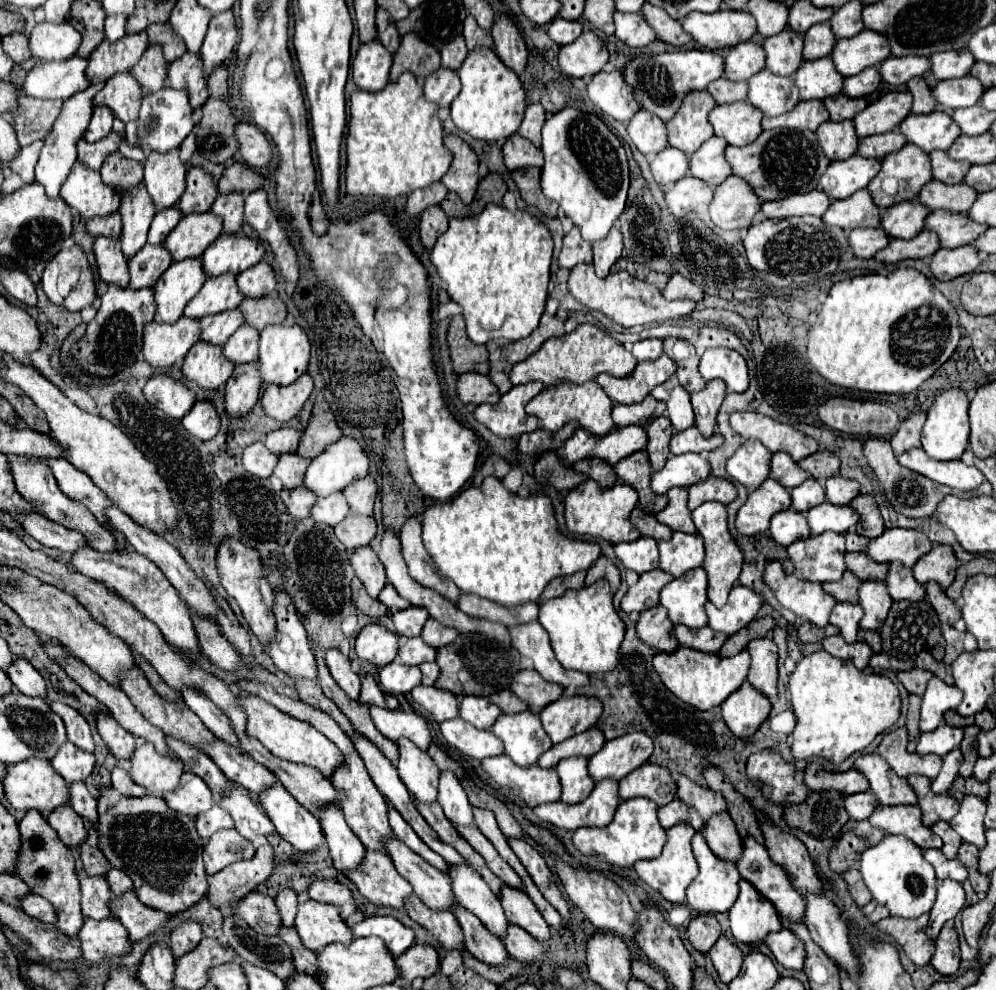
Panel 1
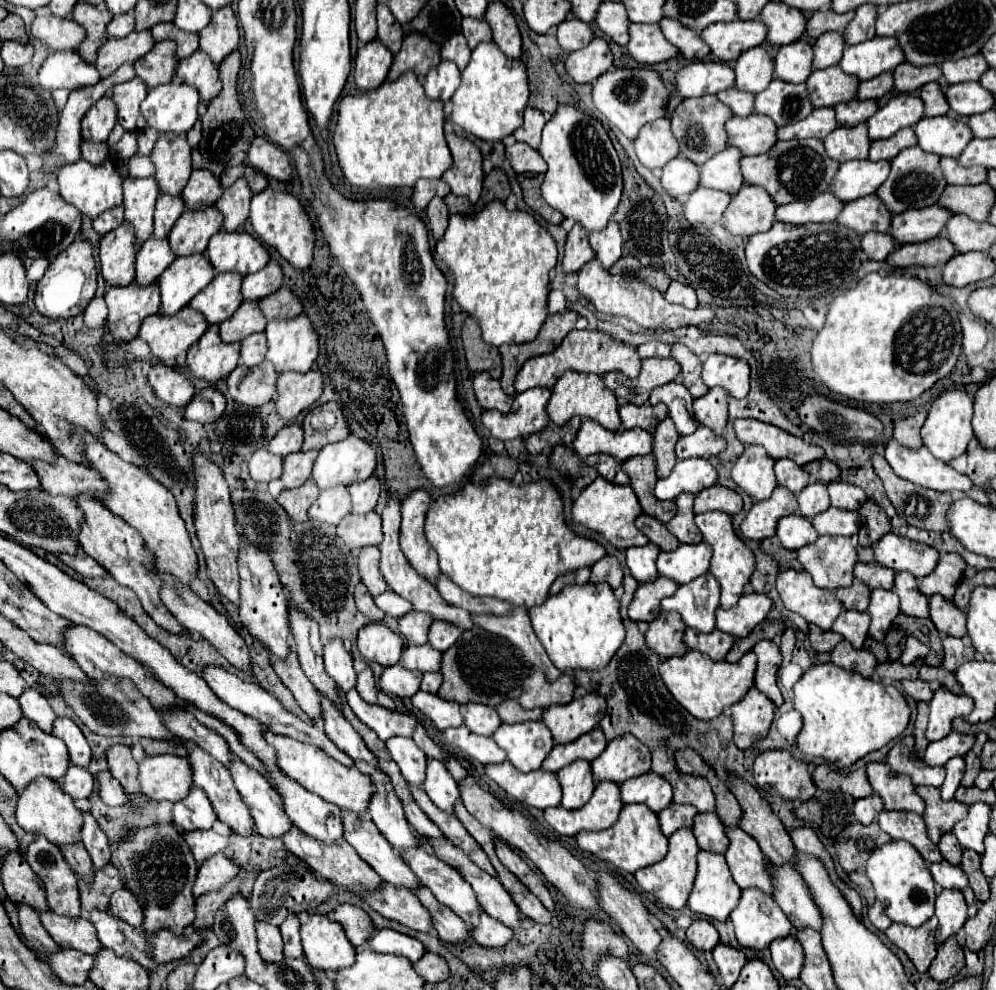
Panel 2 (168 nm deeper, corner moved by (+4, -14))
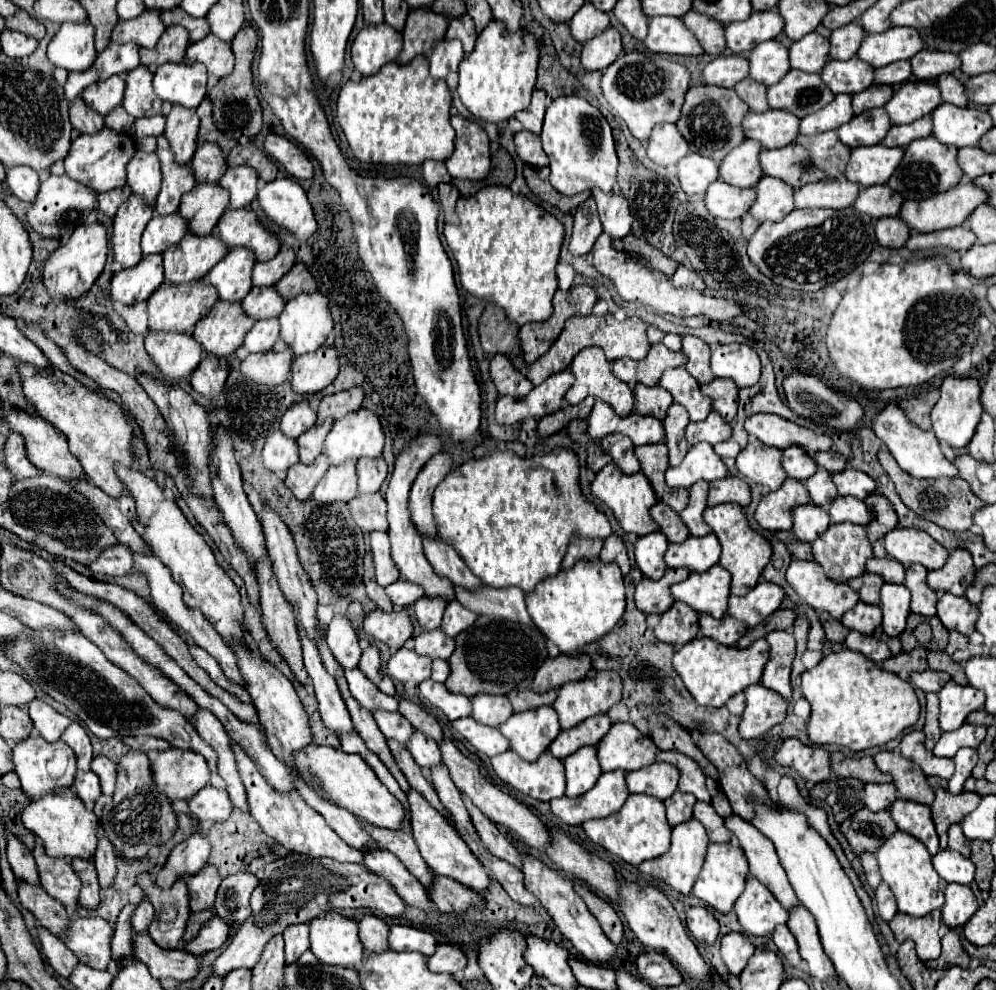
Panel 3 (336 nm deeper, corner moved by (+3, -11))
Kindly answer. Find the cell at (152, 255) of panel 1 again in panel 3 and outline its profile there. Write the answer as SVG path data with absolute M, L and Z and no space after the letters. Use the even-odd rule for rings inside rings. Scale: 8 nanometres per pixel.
M169 215L169 217L153 217L145 231L143 231L143 257L159 255L169 247L175 247L183 235L185 235L185 223L181 223L181 215Z

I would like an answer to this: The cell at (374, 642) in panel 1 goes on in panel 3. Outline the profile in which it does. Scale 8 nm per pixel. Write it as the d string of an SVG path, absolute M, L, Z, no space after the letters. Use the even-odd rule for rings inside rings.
M371 611L365 615L363 631L373 643L383 643L393 651L401 649L403 643L413 635L413 623L407 615L407 611Z

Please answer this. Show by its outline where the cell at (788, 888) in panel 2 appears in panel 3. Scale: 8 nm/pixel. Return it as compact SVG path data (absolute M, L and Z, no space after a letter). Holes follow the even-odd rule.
M737 815L733 819L727 819L725 825L729 831L733 831L733 835L739 841L749 861L751 877L759 879L787 911L797 907L799 899L795 897L795 891L785 875L785 869L779 863L773 843L765 835L761 835L759 829L755 829L751 823L741 821Z

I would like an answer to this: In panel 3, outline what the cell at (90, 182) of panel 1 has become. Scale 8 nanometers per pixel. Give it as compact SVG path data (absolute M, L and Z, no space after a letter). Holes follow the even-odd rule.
M105 127L101 135L79 135L71 141L69 155L65 157L65 173L99 195L125 185L125 167L133 155L135 139L127 133L115 133Z

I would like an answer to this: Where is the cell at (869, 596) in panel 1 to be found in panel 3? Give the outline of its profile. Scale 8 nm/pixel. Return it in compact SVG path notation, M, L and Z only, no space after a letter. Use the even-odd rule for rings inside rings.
M885 583L881 587L879 607L883 611L883 631L891 637L897 637L905 629L909 615L909 589L905 585Z

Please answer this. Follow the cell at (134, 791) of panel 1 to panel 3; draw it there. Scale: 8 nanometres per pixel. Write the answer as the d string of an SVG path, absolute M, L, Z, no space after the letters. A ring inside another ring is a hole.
M99 755L91 763L91 771L101 779L103 797L105 799L111 799L113 797L113 791L115 791L115 781L117 781L117 765L113 761L109 761L107 757Z

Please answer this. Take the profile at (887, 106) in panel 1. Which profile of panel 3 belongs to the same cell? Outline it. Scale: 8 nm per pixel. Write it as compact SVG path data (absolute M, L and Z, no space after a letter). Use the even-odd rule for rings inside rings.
M907 81L893 93L885 105L885 111L891 119L891 125L903 125L929 115L939 105L941 95L933 83Z

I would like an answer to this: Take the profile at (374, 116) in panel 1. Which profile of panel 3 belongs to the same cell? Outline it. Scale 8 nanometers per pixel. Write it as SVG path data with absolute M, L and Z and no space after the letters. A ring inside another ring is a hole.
M425 57L413 59L405 67L387 63L377 75L363 77L361 81L347 81L337 99L337 121L349 141L349 147L357 161L375 165L421 165L427 159L447 161L455 151L455 131L449 125L451 95L445 81L437 81L429 75L429 63Z

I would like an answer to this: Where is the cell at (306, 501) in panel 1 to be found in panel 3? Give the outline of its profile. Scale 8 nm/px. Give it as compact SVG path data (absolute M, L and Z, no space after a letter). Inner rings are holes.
M319 455L315 459L315 463L311 463L311 465L297 463L287 471L285 485L291 489L291 493L295 495L297 501L307 501L327 469L329 469L329 463L325 463L323 455Z

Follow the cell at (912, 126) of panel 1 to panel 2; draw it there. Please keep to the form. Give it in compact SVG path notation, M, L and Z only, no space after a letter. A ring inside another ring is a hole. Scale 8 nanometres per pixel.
M950 116L922 118L914 126L914 132L922 150L954 158L958 158L964 152L966 144L974 138L972 130L968 130L968 124L964 120Z

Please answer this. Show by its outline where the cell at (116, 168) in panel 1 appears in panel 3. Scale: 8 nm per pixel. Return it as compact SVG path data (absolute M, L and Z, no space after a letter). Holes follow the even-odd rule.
M77 99L77 103L71 103L69 119L71 119L73 129L79 135L93 135L93 133L99 133L101 127L105 127L103 117L97 115L95 111L91 111L89 107L85 107L83 99Z

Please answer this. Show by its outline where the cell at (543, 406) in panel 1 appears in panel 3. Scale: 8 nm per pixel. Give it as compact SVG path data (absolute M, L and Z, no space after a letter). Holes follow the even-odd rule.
M583 349L583 351L579 351L579 355L573 357L573 363L571 363L569 371L575 377L575 383L565 393L565 401L569 405L579 405L587 395L593 395L595 399L601 399L607 405L611 405L613 411L619 417L627 417L633 411L633 391L631 391L631 387L627 383L621 383L619 379L613 377L611 363L605 359L601 349Z

